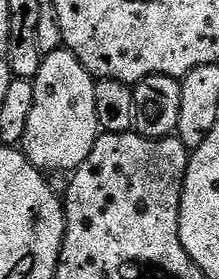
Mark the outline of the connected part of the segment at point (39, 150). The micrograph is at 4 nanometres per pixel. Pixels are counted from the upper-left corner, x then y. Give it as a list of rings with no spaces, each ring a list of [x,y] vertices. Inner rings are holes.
[[[59,49],[44,56],[34,85],[34,105],[30,109],[30,121],[26,121],[26,133],[22,150],[25,157],[39,171],[51,173],[76,171],[90,157],[96,140],[102,132],[98,121],[98,109],[94,109],[94,93],[97,80],[67,49]]]

